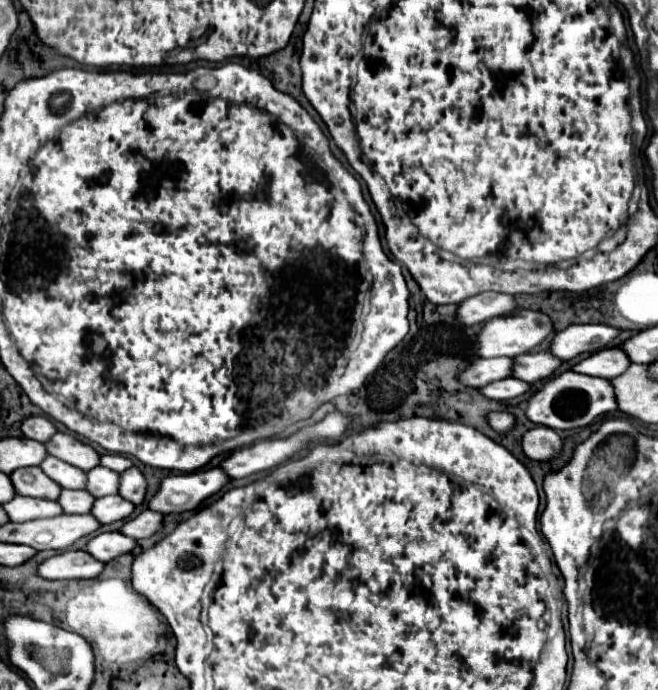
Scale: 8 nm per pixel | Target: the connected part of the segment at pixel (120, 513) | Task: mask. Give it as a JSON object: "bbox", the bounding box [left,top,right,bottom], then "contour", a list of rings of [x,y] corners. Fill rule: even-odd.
{"bbox":[91,496,135,524],"contour":[[[107,496],[107,498],[97,498],[91,514],[99,518],[103,524],[113,524],[119,520],[127,520],[133,514],[135,506],[133,502],[125,500],[123,496]]]}

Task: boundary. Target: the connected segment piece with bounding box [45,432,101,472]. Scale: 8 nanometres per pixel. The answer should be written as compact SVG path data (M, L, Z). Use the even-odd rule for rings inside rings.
M57 432L51 442L45 444L47 446L47 452L63 462L69 462L81 470L93 470L95 466L99 466L101 462L101 456L89 446L89 444L83 444L79 440L75 440L71 434L63 434L63 432Z

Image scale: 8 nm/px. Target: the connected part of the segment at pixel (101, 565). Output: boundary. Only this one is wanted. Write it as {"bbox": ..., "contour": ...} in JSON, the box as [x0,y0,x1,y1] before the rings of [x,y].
{"bbox":[37,550,105,580],"contour":[[[69,550],[47,558],[37,568],[37,574],[47,580],[65,580],[65,578],[91,580],[91,578],[97,578],[103,570],[105,570],[105,562],[99,562],[89,552]]]}

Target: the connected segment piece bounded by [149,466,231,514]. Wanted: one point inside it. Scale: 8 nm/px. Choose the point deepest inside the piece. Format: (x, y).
(182, 492)

